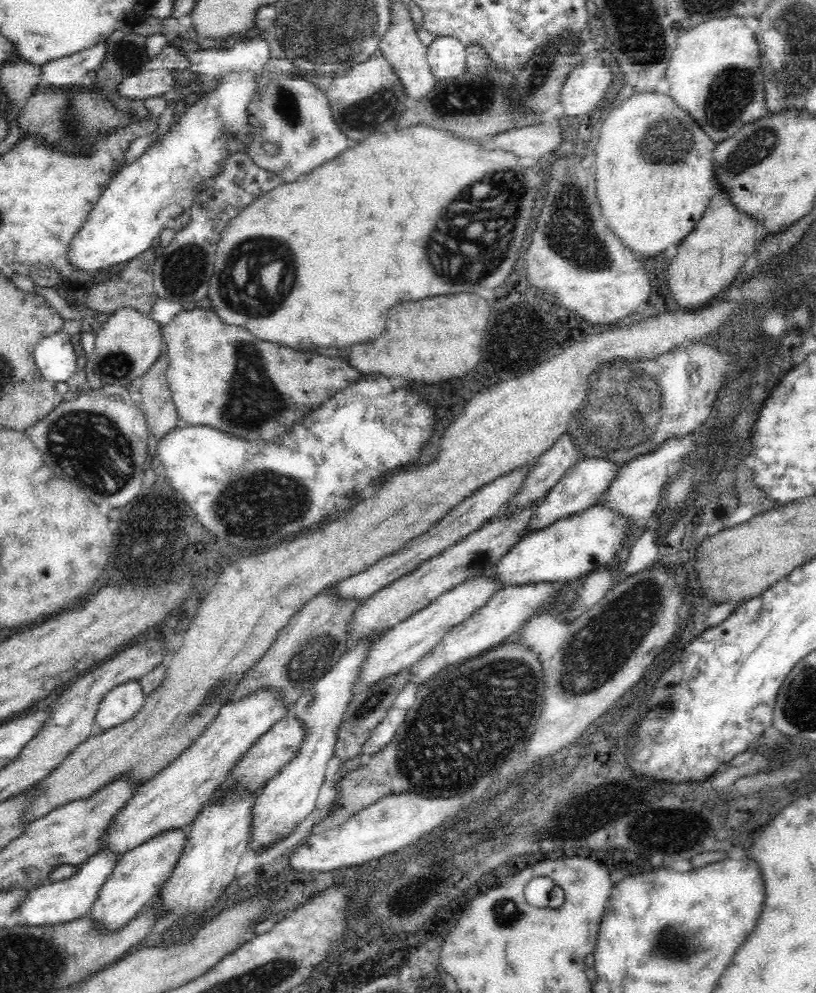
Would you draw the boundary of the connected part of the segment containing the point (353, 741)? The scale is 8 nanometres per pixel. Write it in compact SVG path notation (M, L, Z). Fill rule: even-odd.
M402 669L396 674L384 676L382 680L370 684L369 687L365 687L355 694L348 705L347 711L344 713L344 718L337 734L334 755L345 761L360 754L361 748L366 740L370 738L371 732L382 722L382 719L387 715L389 708L394 705L396 697L402 692L407 682L408 671Z

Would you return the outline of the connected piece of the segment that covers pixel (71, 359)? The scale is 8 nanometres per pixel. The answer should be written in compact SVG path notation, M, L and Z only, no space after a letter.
M60 330L52 333L50 336L43 337L43 340L36 344L34 348L35 362L47 384L52 385L57 382L66 382L78 371L76 360L78 360L80 355L80 348L73 340L72 335Z

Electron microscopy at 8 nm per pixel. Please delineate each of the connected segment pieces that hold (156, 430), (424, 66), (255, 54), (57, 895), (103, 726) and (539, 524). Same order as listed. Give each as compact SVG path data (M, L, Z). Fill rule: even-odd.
M163 348L161 356L158 356L154 363L138 380L139 391L143 396L142 407L146 412L147 427L154 434L154 438L150 440L152 448L166 432L170 432L170 428L181 423L166 380L169 366L166 348Z
M406 1L402 4L393 2L391 5L391 24L379 40L379 49L393 68L394 75L401 80L408 102L414 100L417 103L434 88L436 80L427 61L427 47L416 35L416 26L412 22Z
M257 34L237 39L230 49L224 47L198 50L186 54L190 71L198 75L220 76L228 70L259 72L270 58L270 48Z
M102 851L101 854L90 856L78 865L76 872L68 880L33 888L17 908L22 922L28 927L46 927L87 916L91 905L98 898L99 890L106 884L107 877L120 859L120 855Z
M139 679L112 688L99 704L96 731L111 729L130 720L142 708L145 697Z
M580 458L576 464L573 464L568 472L561 478L539 504L537 511L533 514L530 526L531 530L540 530L544 526L550 526L558 518L568 518L572 514L592 506L598 502L600 496L606 493L608 486L615 480L615 474L627 463L612 463L606 459L586 459Z

